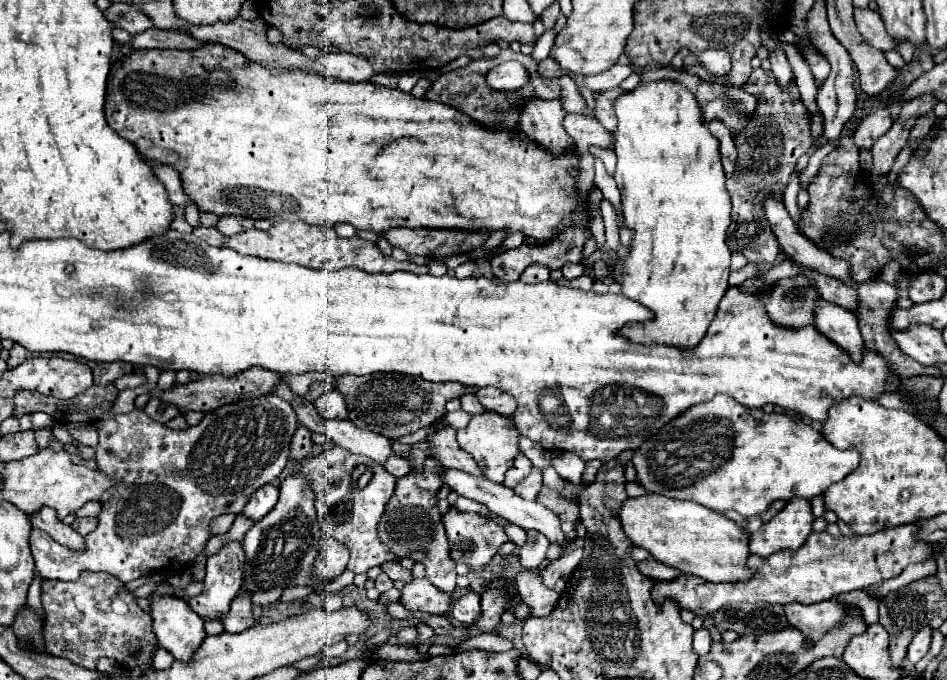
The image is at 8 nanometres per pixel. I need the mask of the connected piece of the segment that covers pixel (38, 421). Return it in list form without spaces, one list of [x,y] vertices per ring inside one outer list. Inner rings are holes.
[[[30,413],[30,417],[32,417],[34,429],[42,429],[42,427],[50,429],[54,425],[54,419],[50,415],[46,415],[46,413]]]

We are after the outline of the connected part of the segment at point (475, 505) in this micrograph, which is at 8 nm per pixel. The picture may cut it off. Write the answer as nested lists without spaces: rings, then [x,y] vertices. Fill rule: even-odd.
[[[459,496],[456,502],[453,505],[451,505],[451,507],[454,507],[460,511],[480,514],[488,519],[493,520],[494,522],[503,527],[510,524],[504,518],[486,509],[484,505],[466,497]]]

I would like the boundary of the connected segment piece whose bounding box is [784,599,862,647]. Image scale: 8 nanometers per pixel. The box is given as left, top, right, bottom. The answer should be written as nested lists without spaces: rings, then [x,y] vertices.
[[[834,599],[816,605],[784,605],[788,623],[804,633],[806,645],[812,647],[824,633],[842,625],[848,615],[860,615],[860,607],[854,603],[838,603]]]

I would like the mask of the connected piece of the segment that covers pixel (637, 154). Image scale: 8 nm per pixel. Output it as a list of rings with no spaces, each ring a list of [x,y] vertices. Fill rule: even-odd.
[[[668,79],[642,81],[632,91],[622,93],[614,101],[614,111],[618,117],[618,127],[614,131],[614,151],[618,157],[618,165],[614,171],[614,179],[616,179],[618,189],[622,193],[626,225],[630,229],[634,229],[634,241],[630,247],[630,255],[626,259],[620,259],[612,267],[612,275],[614,275],[614,281],[624,285],[622,295],[640,301],[642,305],[650,307],[656,313],[656,317],[652,321],[626,325],[624,335],[630,337],[632,341],[638,341],[638,343],[664,343],[664,345],[674,345],[674,347],[682,347],[682,349],[692,349],[706,335],[708,325],[718,311],[718,303],[728,289],[728,275],[730,275],[730,249],[726,247],[726,229],[730,225],[730,195],[724,187],[726,177],[724,177],[722,163],[720,163],[720,143],[716,141],[716,137],[712,137],[712,133],[708,133],[708,129],[704,129],[704,117],[702,117],[702,109],[700,109],[700,103],[696,101],[696,97],[692,97],[692,93],[688,93],[688,89],[684,89],[684,85],[680,85],[678,81],[668,81]]]

